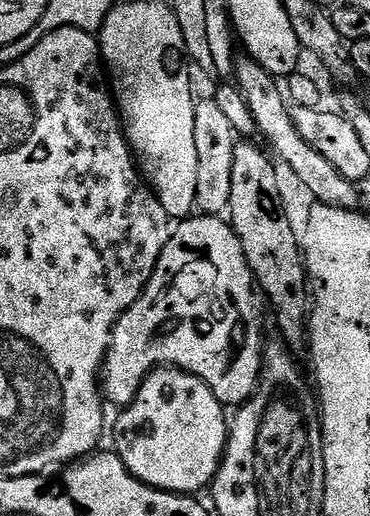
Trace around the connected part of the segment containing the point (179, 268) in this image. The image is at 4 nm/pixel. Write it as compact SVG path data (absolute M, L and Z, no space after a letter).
M190 216L172 231L161 250L153 272L145 280L141 295L131 308L113 325L113 334L101 361L99 390L104 401L116 408L124 408L132 402L141 386L143 375L158 364L165 368L184 370L194 374L226 407L236 408L249 398L257 386L263 369L261 350L253 338L245 338L245 326L241 323L241 310L233 299L233 277L237 270L246 269L241 245L232 229L217 216Z

